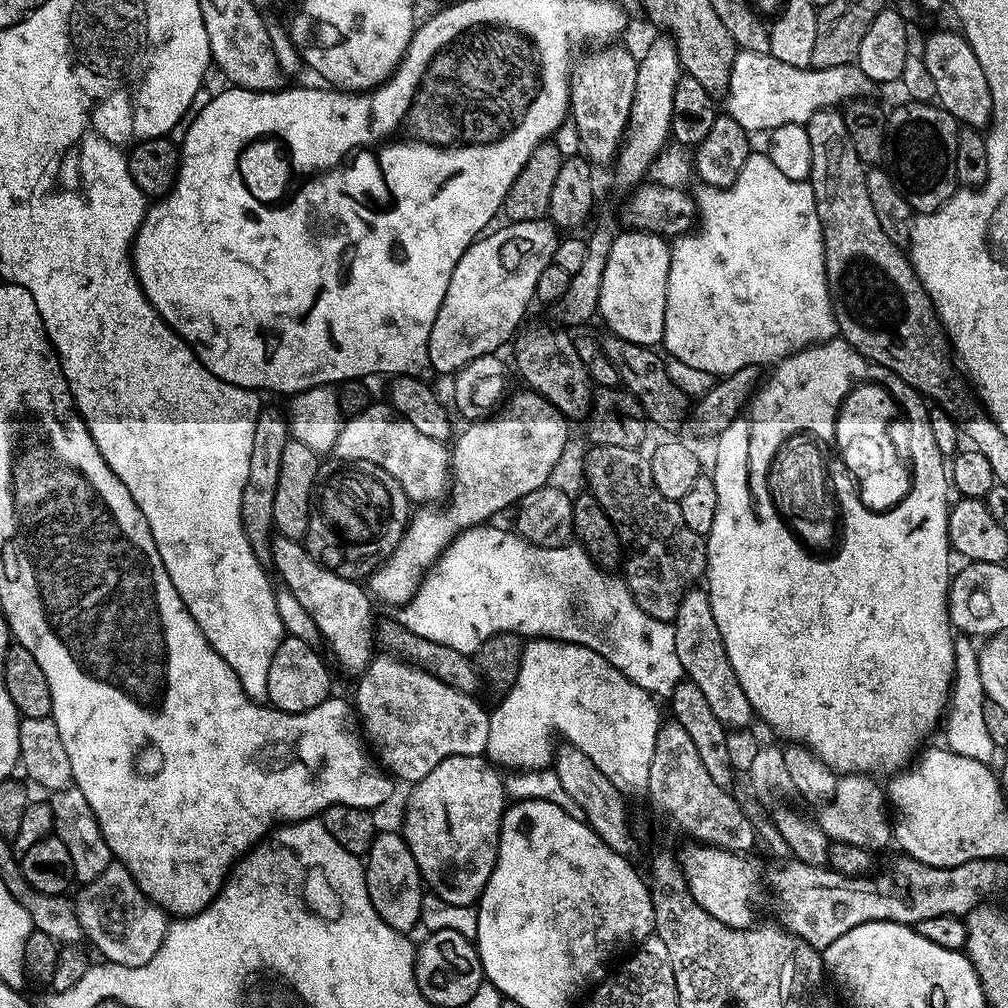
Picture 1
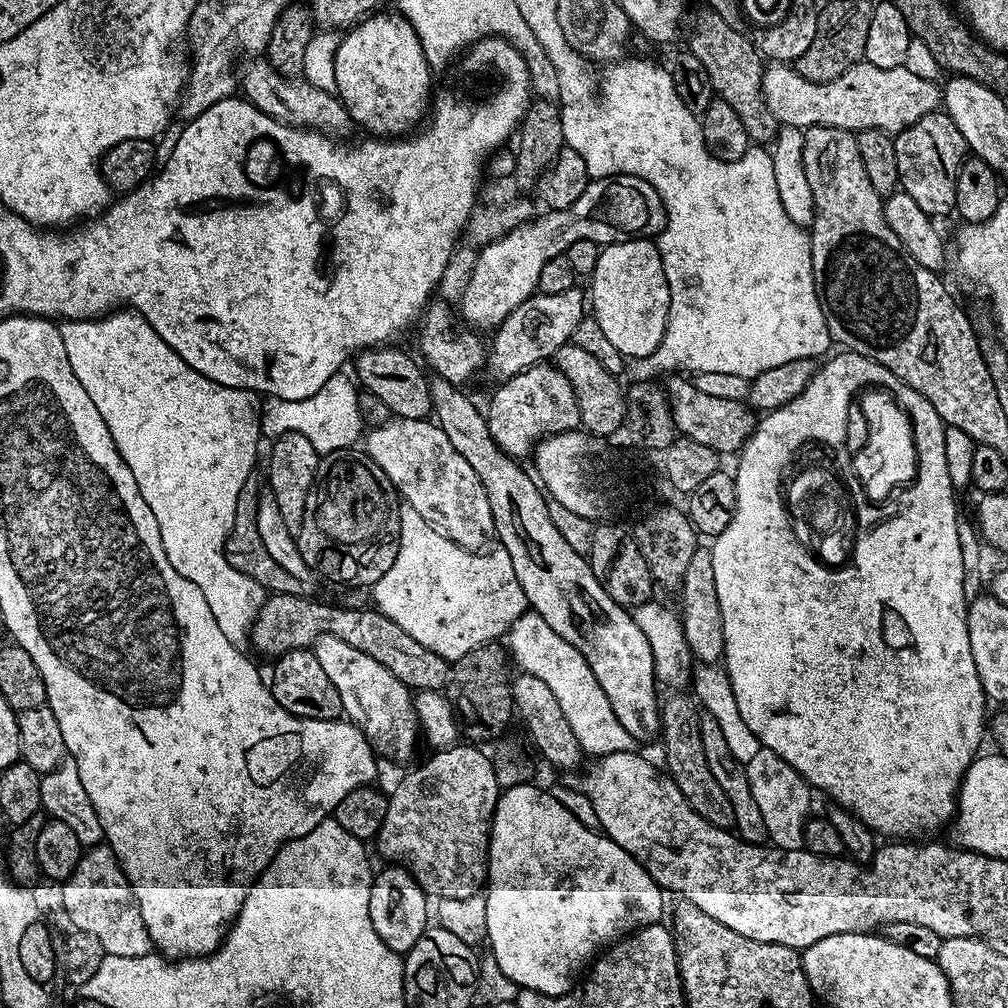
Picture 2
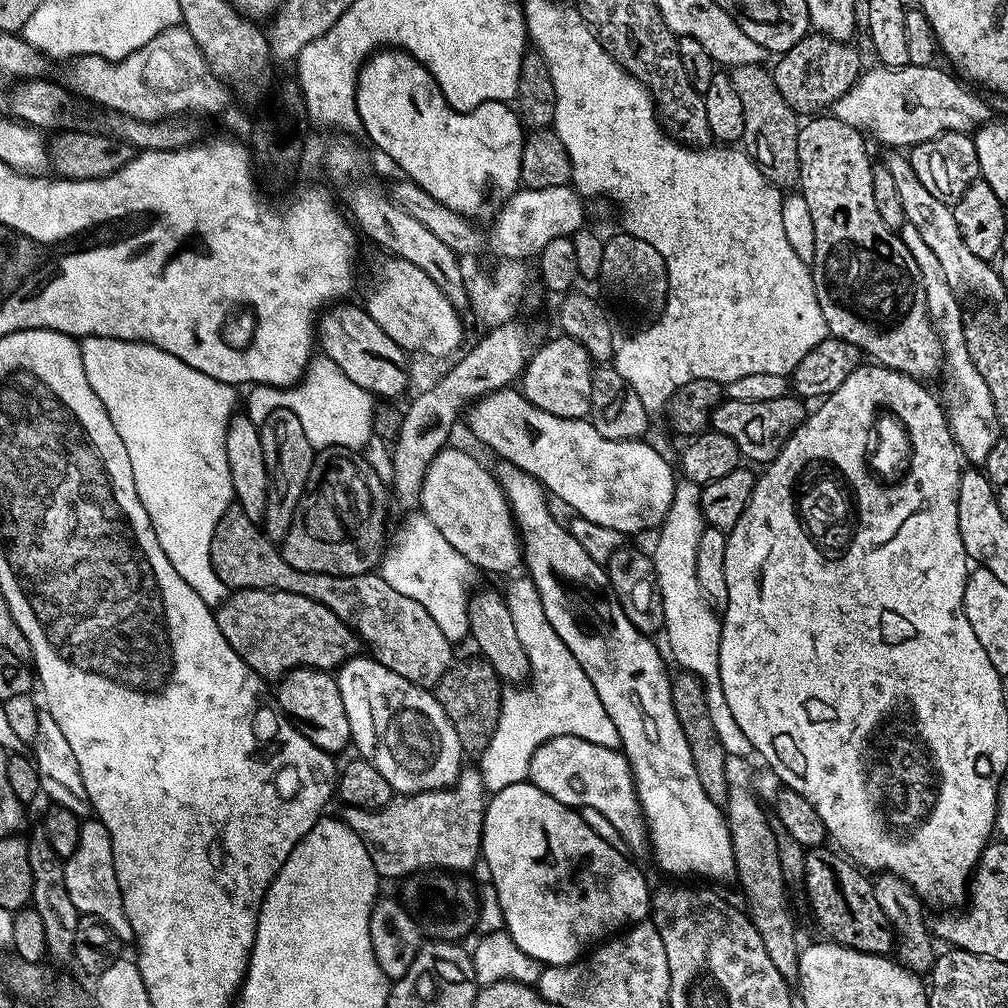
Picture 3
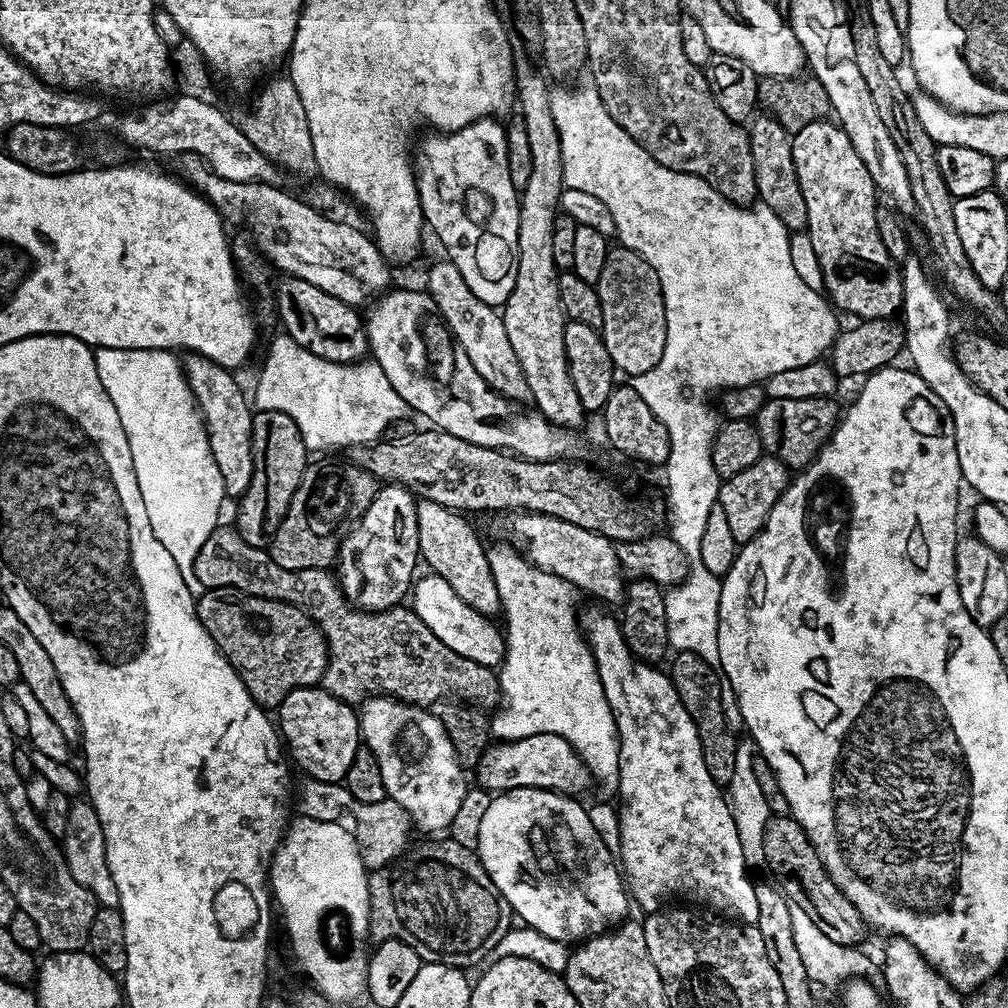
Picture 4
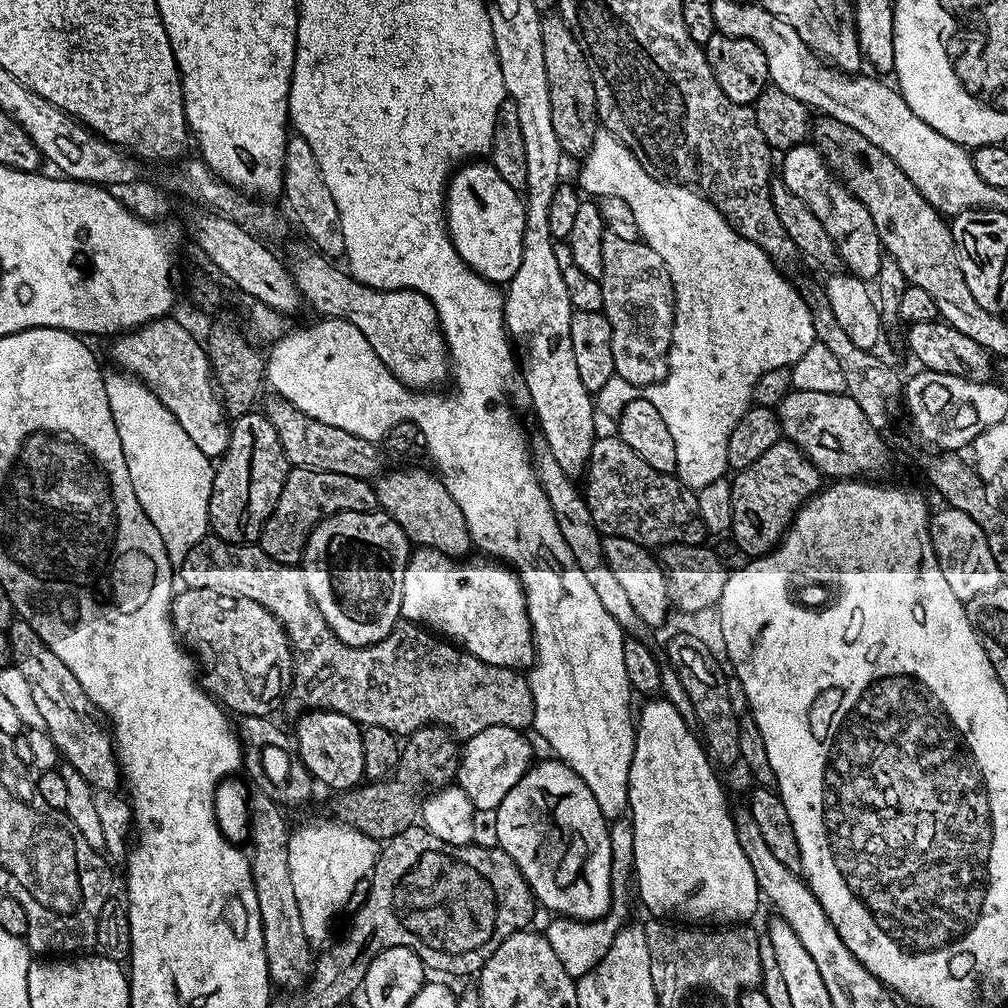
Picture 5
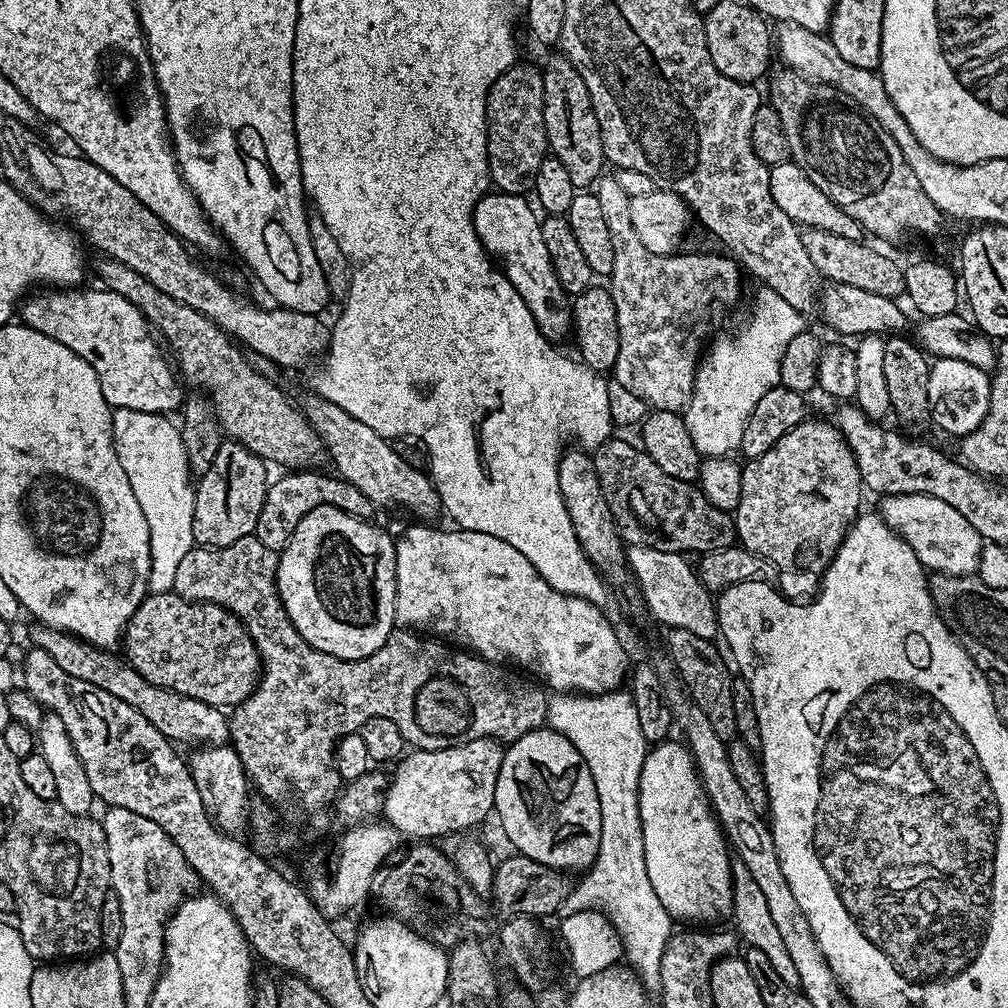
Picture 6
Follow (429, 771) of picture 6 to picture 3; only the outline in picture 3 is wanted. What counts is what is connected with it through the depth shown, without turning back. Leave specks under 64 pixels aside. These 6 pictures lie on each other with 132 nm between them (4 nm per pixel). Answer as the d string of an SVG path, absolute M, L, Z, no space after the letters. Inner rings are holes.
M555 736L538 750L534 750L534 758L530 758L528 780L538 790L550 794L558 802L568 808L598 810L618 830L625 845L634 851L645 851L646 829L644 815L638 802L636 783L624 753L606 746L598 746L594 742L586 742L586 738L573 736Z

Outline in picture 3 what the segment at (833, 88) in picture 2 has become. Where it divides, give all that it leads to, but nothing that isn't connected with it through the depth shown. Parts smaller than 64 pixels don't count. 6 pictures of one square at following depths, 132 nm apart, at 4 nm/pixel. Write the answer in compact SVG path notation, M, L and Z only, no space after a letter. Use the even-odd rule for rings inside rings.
M908 63L905 68L875 67L869 72L868 69L861 71L850 90L831 106L830 112L836 119L865 133L873 132L892 150L911 149L912 145L926 142L943 132L971 133L993 119L989 101L975 96L971 87L961 83L951 71L943 72L940 66Z

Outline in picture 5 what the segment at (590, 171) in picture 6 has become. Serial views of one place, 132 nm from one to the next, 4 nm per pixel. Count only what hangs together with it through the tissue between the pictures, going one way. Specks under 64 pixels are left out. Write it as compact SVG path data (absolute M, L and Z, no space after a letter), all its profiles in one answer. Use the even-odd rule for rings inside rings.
M559 14L541 15L542 55L546 58L546 82L550 82L550 119L554 122L554 135L565 157L587 156L592 140L598 131L594 78L590 78L590 66L582 46Z

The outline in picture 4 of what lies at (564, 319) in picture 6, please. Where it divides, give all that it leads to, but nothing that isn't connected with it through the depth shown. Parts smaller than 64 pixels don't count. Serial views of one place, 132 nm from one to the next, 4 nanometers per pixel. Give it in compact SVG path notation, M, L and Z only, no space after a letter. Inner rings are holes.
M496 118L475 120L457 132L431 134L414 148L425 225L440 239L443 255L458 266L470 291L494 309L503 306L514 290L520 225L520 197L510 182L505 125L500 123Z

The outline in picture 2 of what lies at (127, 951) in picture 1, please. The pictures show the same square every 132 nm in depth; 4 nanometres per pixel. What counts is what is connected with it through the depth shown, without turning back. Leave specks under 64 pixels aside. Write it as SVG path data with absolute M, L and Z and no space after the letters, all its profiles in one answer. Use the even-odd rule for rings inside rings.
M107 843L91 845L61 888L64 889L60 892L60 900L64 903L64 912L72 923L71 927L98 938L105 954L138 958L153 951L154 945L146 930L146 922L142 922L142 910L134 898L134 890L122 870L120 859Z

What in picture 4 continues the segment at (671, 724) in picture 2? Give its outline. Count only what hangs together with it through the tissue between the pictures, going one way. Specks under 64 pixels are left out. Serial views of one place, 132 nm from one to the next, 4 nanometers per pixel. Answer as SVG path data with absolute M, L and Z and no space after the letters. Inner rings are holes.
M676 652L671 660L672 684L678 690L678 698L682 698L682 706L686 706L686 710L698 730L706 770L710 770L710 778L714 778L716 784L728 786L734 775L735 748L738 736L737 733L730 730L730 726L726 726L728 712L726 707L724 708L724 696L720 693L720 684L722 688L721 673L713 665L702 662L702 658L698 658L698 654Z

